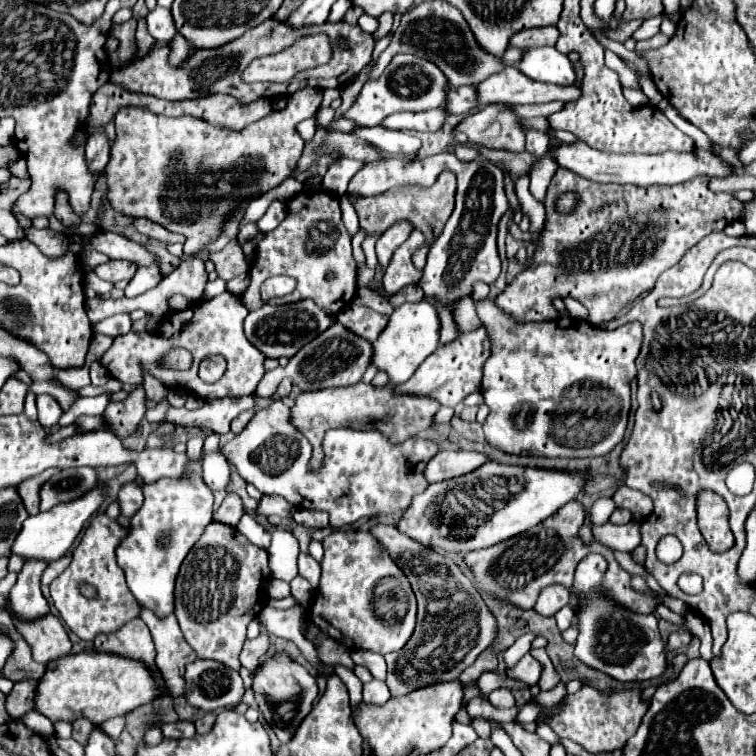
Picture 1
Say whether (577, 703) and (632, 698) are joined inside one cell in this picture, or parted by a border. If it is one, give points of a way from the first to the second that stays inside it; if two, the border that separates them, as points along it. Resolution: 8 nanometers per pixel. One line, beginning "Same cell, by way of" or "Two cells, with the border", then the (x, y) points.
Same cell, by way of (604, 699)

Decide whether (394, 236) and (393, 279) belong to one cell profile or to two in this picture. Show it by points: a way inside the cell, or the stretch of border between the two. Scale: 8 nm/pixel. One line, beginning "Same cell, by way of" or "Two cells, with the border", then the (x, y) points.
Two cells, with the border (384, 274), (390, 260), (394, 257), (394, 252), (409, 238), (414, 229)

